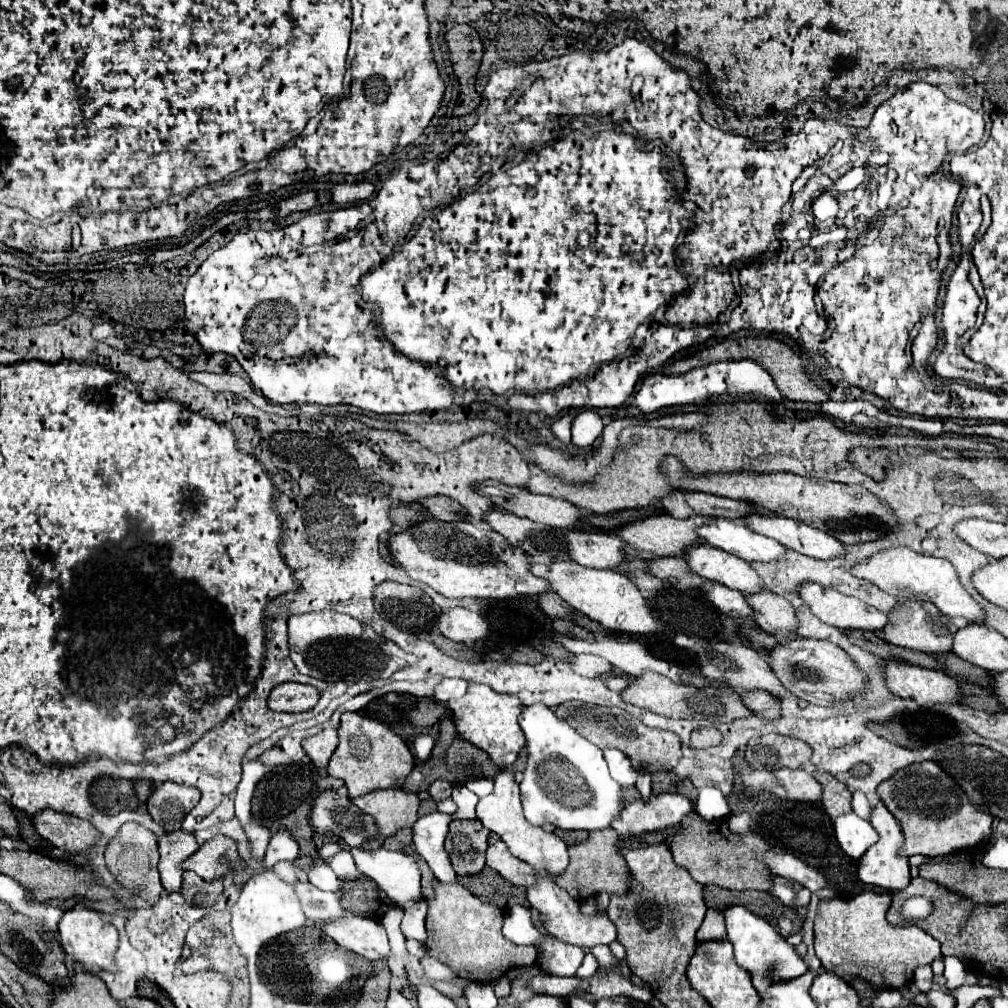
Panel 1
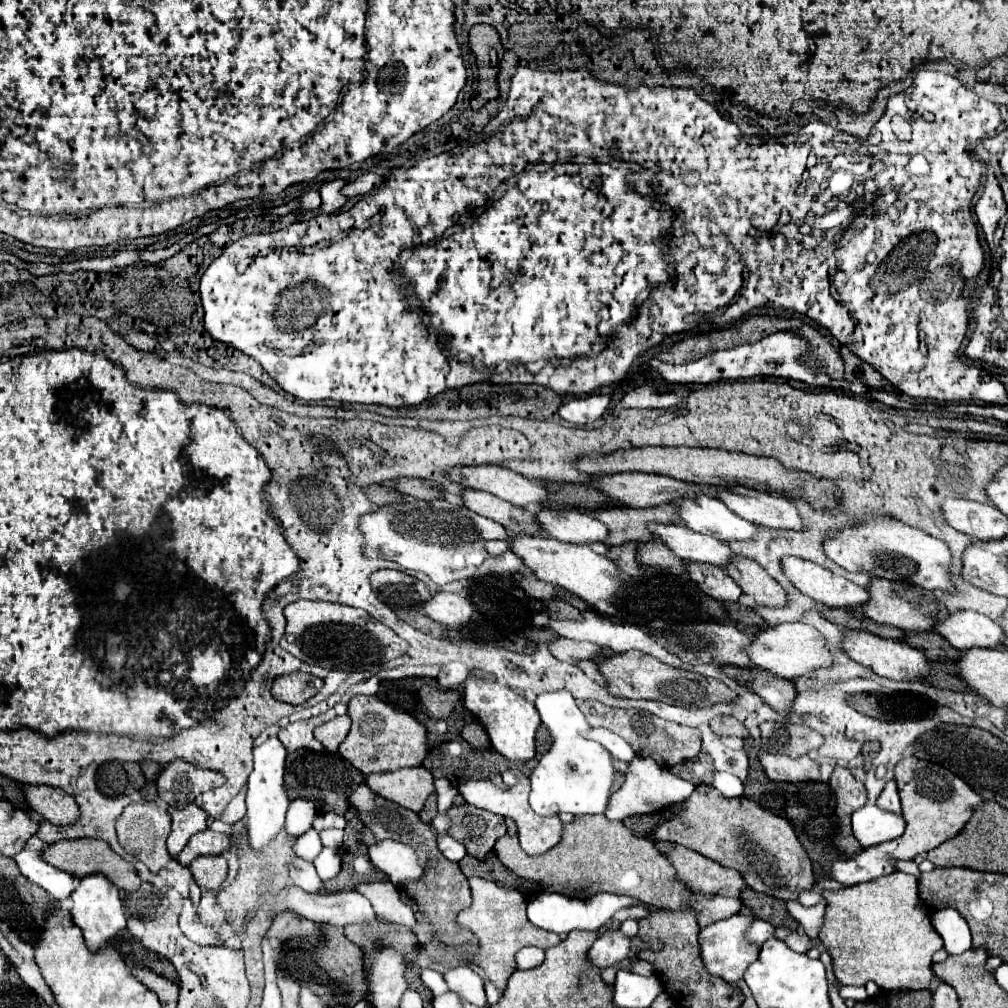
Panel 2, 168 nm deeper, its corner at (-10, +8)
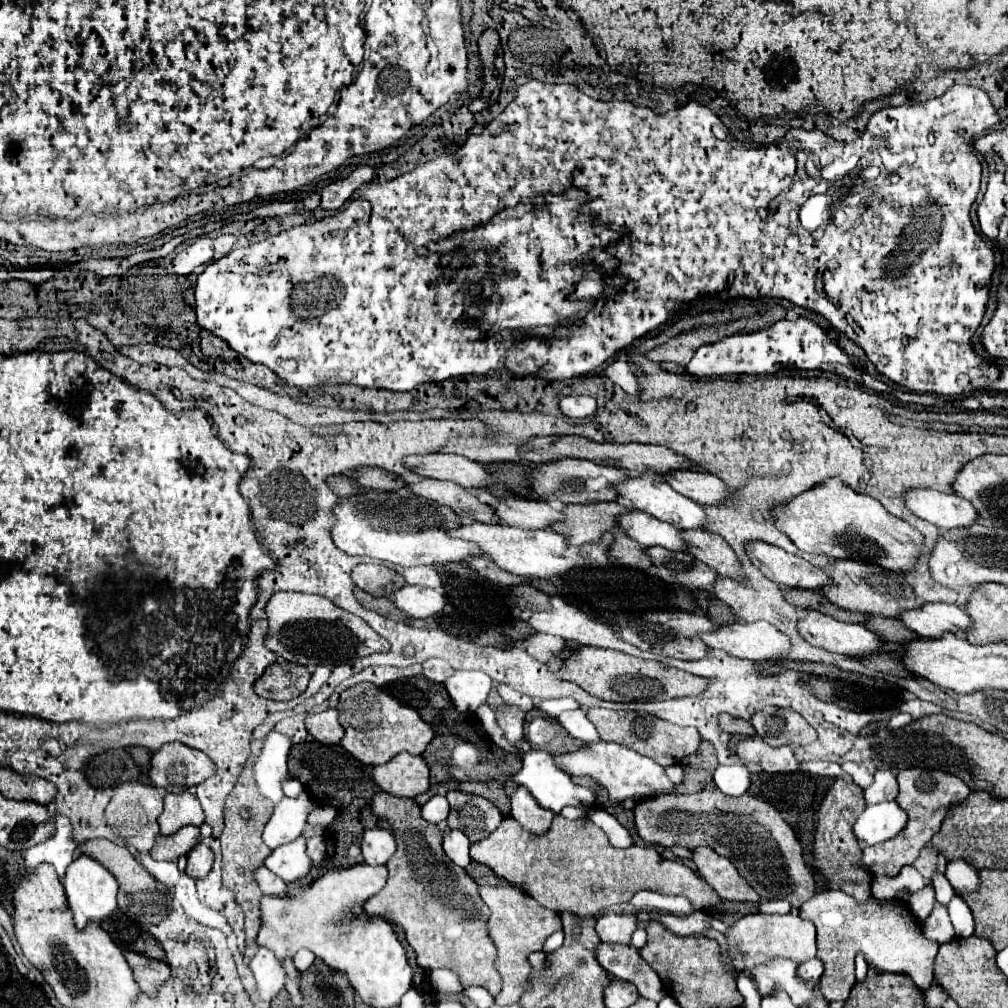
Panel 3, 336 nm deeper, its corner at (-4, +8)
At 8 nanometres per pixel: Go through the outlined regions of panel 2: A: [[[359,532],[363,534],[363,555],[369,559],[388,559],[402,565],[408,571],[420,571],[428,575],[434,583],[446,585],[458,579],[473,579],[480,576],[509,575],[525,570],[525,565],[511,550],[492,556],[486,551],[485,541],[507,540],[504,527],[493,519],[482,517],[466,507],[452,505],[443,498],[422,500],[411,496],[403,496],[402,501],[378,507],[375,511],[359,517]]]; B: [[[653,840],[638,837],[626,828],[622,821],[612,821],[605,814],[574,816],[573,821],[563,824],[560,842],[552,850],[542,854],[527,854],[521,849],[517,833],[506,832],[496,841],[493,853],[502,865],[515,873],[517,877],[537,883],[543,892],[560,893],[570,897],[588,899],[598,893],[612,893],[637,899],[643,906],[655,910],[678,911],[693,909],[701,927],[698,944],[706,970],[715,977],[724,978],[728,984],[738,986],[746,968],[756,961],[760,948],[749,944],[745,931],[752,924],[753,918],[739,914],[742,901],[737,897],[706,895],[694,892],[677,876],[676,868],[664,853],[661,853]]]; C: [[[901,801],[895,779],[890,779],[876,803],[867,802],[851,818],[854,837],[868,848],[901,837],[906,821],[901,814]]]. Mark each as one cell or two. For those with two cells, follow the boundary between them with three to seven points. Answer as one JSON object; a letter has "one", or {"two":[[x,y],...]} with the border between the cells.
{"A":"one","B":{"two":[[738,914],[715,920],[701,928]]},"C":{"two":[[874,804],[888,811],[900,814]]}}

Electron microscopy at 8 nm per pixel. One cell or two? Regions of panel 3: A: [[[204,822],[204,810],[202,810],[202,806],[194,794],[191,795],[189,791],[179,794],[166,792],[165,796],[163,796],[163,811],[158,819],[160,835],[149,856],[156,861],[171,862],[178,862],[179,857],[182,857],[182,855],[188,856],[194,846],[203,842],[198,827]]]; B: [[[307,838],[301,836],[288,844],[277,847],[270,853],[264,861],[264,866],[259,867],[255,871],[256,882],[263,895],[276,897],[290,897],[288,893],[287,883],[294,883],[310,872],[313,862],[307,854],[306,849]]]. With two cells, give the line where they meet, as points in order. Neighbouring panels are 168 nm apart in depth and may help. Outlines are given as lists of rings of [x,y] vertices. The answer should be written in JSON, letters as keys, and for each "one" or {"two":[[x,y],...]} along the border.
{"A":{"two":[[198,826],[187,824],[168,836],[160,835]]},"B":{"two":[[264,866],[275,874],[286,884]]}}

